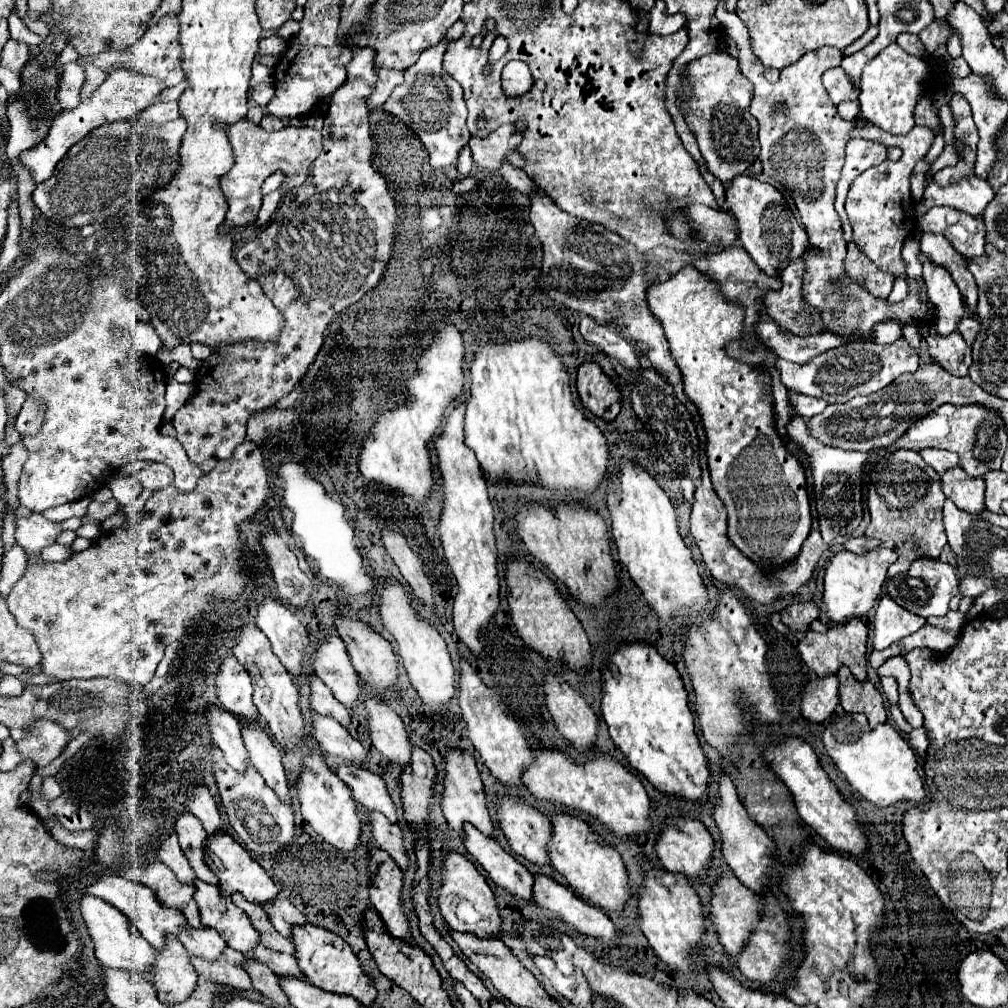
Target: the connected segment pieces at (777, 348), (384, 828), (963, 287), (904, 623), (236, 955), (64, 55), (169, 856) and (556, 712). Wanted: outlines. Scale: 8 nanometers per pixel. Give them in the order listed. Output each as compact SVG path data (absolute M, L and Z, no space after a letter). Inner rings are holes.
M766 316L754 324L754 332L758 340L764 342L770 352L796 364L810 362L816 354L822 354L824 350L832 350L836 346L852 342L852 338L844 338L834 332L822 332L816 336L796 336L782 330L774 322L770 322Z
M370 812L370 826L372 826L372 832L374 832L374 838L378 842L378 848L388 852L396 864L406 870L410 866L410 858L408 858L408 852L404 848L404 836L402 836L402 830L388 822L386 816L382 814L376 814L376 812Z
M920 234L920 244L922 252L934 266L944 266L952 274L952 280L960 288L968 312L976 310L978 286L966 268L966 258L960 256L942 234Z
M882 596L874 614L874 638L872 638L872 648L874 650L884 650L890 644L898 642L900 638L916 632L918 628L924 626L924 618L904 610L898 606L894 600L888 596Z
M226 948L222 958L218 958L216 962L206 962L202 958L190 956L192 966L196 968L196 972L212 982L218 984L226 984L230 988L238 988L238 990L250 990L252 988L252 980L248 978L248 972L244 970L244 956L240 956L240 952Z
M68 45L65 46L65 48L62 50L58 58L58 76L60 76L59 83L61 82L61 76L62 76L64 64L75 61L78 58L79 58L79 54L73 47Z
M170 834L170 838L166 838L158 850L160 860L178 876L180 882L184 882L186 886L194 886L196 874L192 870L192 866L188 864L188 860L184 858L184 852L176 840L176 834Z
M548 674L544 678L546 706L564 740L578 752L594 748L598 738L598 716L584 702L580 692L572 690L562 678Z

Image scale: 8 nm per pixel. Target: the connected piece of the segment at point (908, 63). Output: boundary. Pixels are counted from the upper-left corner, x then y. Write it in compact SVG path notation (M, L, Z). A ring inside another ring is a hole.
M898 44L886 46L872 62L864 66L862 80L860 80L860 110L862 114L876 126L884 128L886 132L910 132L914 126L914 108L922 92L926 90L940 90L944 82L938 78L938 72L932 70L932 62L920 56L912 56L904 52Z

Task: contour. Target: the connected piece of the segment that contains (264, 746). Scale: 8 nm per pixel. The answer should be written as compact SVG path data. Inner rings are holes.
M244 724L242 736L244 736L244 744L248 748L252 766L260 772L260 776L276 792L276 796L284 804L292 806L290 782L288 782L286 770L282 766L280 750L274 746L270 736L260 726L256 726L256 724Z

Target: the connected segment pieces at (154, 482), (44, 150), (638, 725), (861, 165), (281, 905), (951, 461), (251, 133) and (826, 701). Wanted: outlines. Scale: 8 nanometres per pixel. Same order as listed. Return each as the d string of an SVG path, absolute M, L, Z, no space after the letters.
M154 462L148 468L144 468L144 470L138 472L138 480L140 480L140 484L144 488L156 488L156 490L160 490L160 488L166 488L168 484L174 482L174 472L166 464Z
M124 68L110 72L108 78L86 100L80 100L80 104L72 110L64 110L52 122L48 136L40 144L36 144L32 150L26 150L24 154L20 154L20 164L32 174L34 184L42 184L44 180L48 180L52 176L54 166L70 150L70 146L74 146L78 140L82 140L90 130L94 130L96 126L108 124L108 122L134 118L136 114L144 112L150 104L154 104L156 96L162 90L164 90L164 84L160 84L158 78L148 78L144 74L132 74L132 70L124 70Z
M624 644L616 654L610 656L608 670L602 676L602 716L608 724L610 738L614 740L616 748L626 756L632 768L642 772L646 780L664 794L678 796L690 802L706 802L708 800L708 784L710 784L710 768L708 758L700 748L694 716L690 712L688 692L684 690L682 678L678 670L664 660L654 646L648 644Z
M854 138L848 142L846 146L846 162L844 162L844 168L842 168L842 176L838 180L838 188L836 188L836 212L842 220L842 232L844 232L844 240L850 242L852 240L852 228L850 228L850 222L844 214L844 200L846 200L846 192L850 188L850 182L862 174L864 170L880 164L886 160L886 148L884 146L878 146L874 142L868 142L868 140L860 140L860 138Z
M278 896L274 902L270 902L268 906L264 906L264 910L270 914L274 928L288 940L292 940L292 926L296 924L306 924L306 918L300 910L296 910L288 898Z
M926 448L920 452L924 462L930 464L938 474L944 474L944 470L948 470L948 466L958 466L958 454L952 454L948 450L934 450L934 448Z
M248 118L234 124L224 124L220 128L228 134L234 152L234 166L228 174L220 178L220 188L228 202L228 212L222 228L238 228L256 222L262 206L262 182L276 170L282 170L286 174L288 190L302 184L308 176L310 164L322 150L322 136L318 130L312 128L286 126L282 130L268 132Z
M834 674L812 680L804 686L800 710L806 720L822 722L834 712L836 706L838 706L838 678Z

